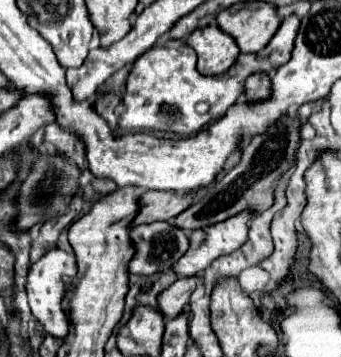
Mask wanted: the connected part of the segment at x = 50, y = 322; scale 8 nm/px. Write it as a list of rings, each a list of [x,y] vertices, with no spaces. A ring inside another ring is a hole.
[[[50,248],[44,252],[44,256],[38,262],[30,266],[30,272],[26,278],[26,294],[28,294],[30,310],[44,324],[46,332],[56,338],[64,338],[68,334],[68,318],[60,306],[60,300],[66,290],[66,284],[62,278],[74,276],[74,274],[76,274],[76,256],[60,248]]]

